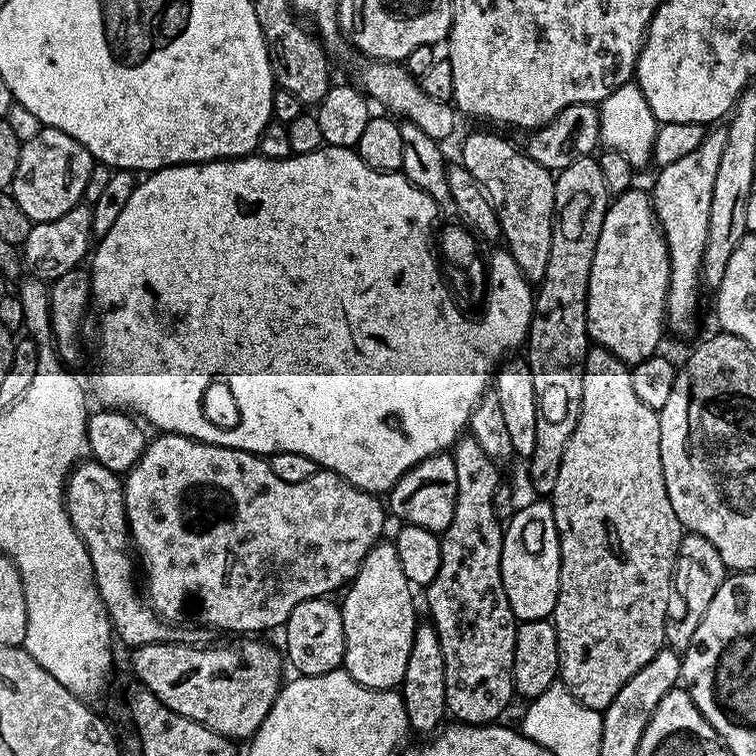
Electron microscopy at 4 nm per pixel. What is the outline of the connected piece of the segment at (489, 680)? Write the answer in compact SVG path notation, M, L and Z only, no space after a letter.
M471 438L457 440L451 455L454 458L454 466L458 470L458 498L456 499L456 506L454 508L454 518L450 522L450 526L440 536L440 549L442 550L440 569L434 578L434 582L426 585L428 608L432 611L432 616L430 616L431 623L435 624L436 633L442 642L442 654L444 655L444 665L446 666L446 706L448 707L448 712L451 715L456 715L453 717L462 724L491 724L501 719L500 715L503 714L504 707L511 702L512 696L514 697L512 667L514 666L514 646L516 645L516 629L518 627L517 618L510 610L510 602L506 598L506 590L502 586L500 559L502 558L504 533L502 531L501 521L497 520L492 509L494 494L502 484L502 480L500 480L501 469L498 467L496 461L488 457L486 450L482 450L482 446L478 446L478 442Z

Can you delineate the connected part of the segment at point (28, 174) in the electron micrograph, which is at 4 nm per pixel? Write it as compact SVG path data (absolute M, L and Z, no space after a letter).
M41 127L34 138L25 140L20 145L18 170L14 170L10 194L18 206L22 206L26 218L37 224L62 218L66 210L83 201L93 163L90 150L86 150L82 142L70 138L70 134L57 128Z

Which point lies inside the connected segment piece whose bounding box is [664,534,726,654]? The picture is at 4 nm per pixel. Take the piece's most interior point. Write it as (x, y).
(699, 571)

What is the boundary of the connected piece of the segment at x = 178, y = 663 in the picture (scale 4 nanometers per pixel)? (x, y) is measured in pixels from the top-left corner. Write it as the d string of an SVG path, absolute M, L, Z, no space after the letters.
M244 638L240 645L224 644L221 648L195 648L185 642L161 642L159 644L143 644L140 648L132 648L132 668L136 671L139 683L154 693L167 708L190 718L199 724L205 724L219 736L226 736L233 742L247 741L256 735L262 726L266 714L280 693L282 678L283 655L276 653L260 638Z

